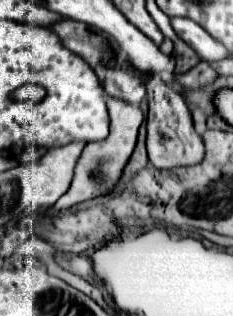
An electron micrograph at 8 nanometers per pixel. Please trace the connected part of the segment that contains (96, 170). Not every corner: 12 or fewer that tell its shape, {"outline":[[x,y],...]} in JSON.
{"outline":[[107,98],[109,136],[89,142],[55,210],[107,194],[143,122],[139,106]]}

